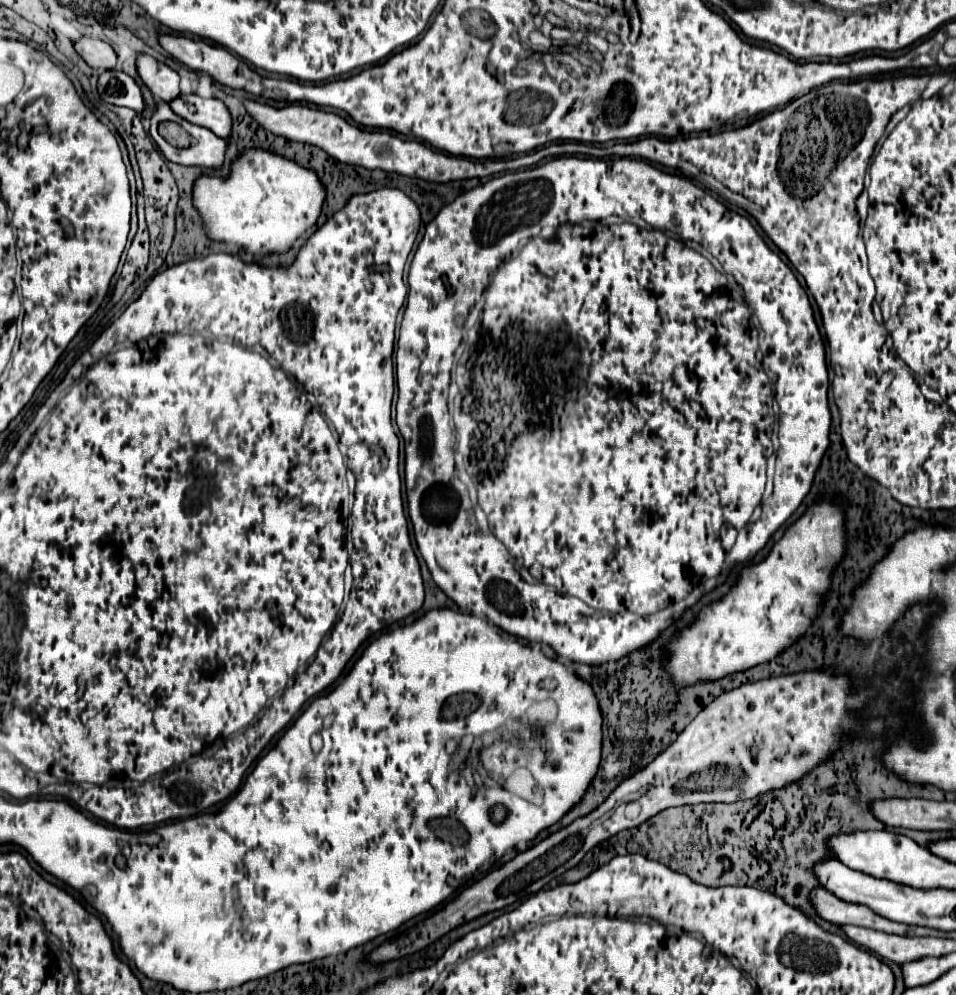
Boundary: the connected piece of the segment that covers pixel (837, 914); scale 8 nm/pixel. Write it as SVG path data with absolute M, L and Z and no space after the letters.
M816 888L814 894L810 894L810 900L814 902L814 908L818 916L824 920L836 922L836 924L852 924L852 926L864 926L872 930L882 930L888 934L900 934L900 936L922 936L924 928L906 926L900 922L890 922L888 918L882 918L874 914L868 906L856 906L854 902L846 902L842 898L836 898L826 888Z

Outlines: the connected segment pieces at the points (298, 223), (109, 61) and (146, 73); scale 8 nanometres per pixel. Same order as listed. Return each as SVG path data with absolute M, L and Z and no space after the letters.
M246 150L238 160L234 160L232 176L226 182L222 182L222 178L202 176L194 184L194 206L200 212L200 216L206 218L210 238L220 242L238 242L253 256L288 250L296 236L300 236L318 220L324 196L324 186L312 170L306 170L294 160L282 158L266 150Z
M82 38L78 40L76 52L86 60L88 66L92 66L94 70L114 70L118 66L118 56L112 50L110 44L102 42L102 40L94 40L94 38Z
M138 56L138 74L142 76L144 84L150 88L154 98L162 102L172 102L174 98L180 96L180 76L168 68L162 62L156 62L152 56Z

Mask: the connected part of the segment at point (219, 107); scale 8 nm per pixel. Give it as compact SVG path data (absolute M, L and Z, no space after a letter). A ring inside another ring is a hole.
M188 96L188 104L194 104L194 110L196 112L190 112L186 110L184 114L178 114L182 116L184 120L190 120L190 124L198 124L198 126L204 126L208 130L212 130L216 136L222 136L222 138L230 138L230 112L226 110L224 102L216 100L216 98L200 98L200 96Z

